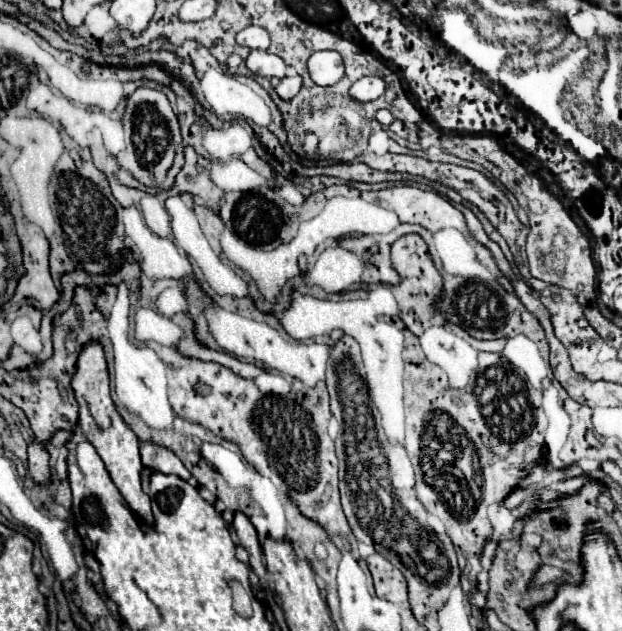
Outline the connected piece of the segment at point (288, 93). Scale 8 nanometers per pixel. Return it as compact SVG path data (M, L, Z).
M298 74L284 76L284 78L272 78L270 82L272 82L274 90L278 92L278 96L284 98L284 100L294 98L300 92L300 88L302 88L302 78Z

